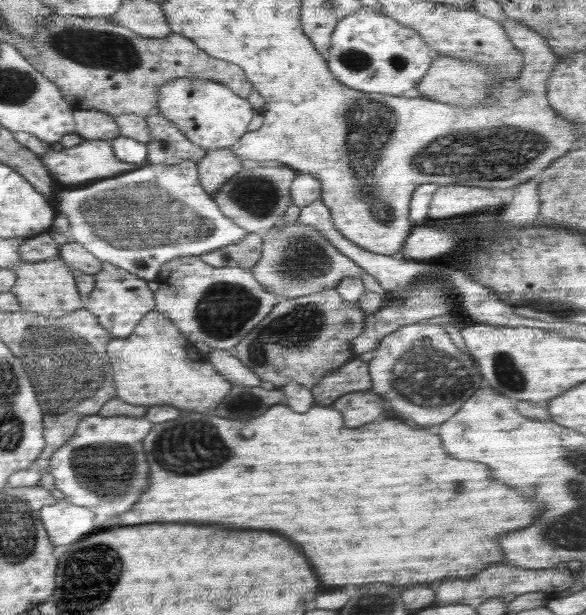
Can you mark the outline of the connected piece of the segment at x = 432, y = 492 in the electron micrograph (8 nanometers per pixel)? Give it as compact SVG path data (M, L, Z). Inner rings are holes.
M276 404L250 422L234 422L234 420L202 416L202 414L180 414L180 418L176 420L152 425L150 432L142 438L142 448L143 452L146 452L146 460L152 474L152 482L148 486L150 490L142 494L140 502L136 502L136 506L128 514L118 516L122 524L134 526L134 524L152 524L152 522L196 522L196 524L226 522L218 526L278 532L292 538L292 542L300 544L304 554L308 554L310 562L314 564L320 582L326 586L348 586L348 584L360 586L360 584L376 584L376 582L390 584L390 586L416 586L416 584L432 584L434 580L442 580L442 578L476 576L488 564L504 561L504 553L500 544L496 544L496 536L530 526L536 520L536 516L544 510L542 506L526 498L522 492L512 490L506 484L496 484L490 476L488 466L480 462L458 460L446 454L440 436L428 434L426 428L412 430L402 420L384 420L382 424L368 424L368 426L360 426L358 430L350 430L342 422L342 413L334 410L332 406L328 408L316 404L312 410L308 410L308 414L306 412L296 414L287 405Z

